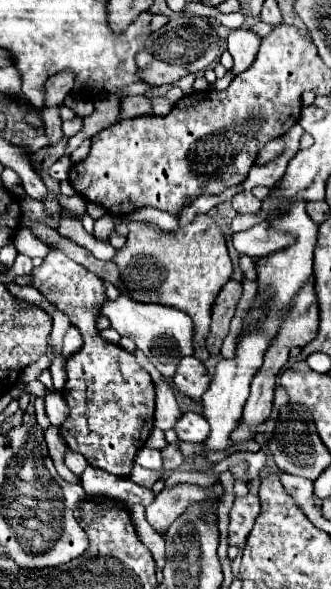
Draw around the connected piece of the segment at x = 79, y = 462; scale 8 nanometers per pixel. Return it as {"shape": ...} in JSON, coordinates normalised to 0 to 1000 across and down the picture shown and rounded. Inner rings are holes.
{"shape":[[[224,766],[224,779],[199,779],[199,789],[205,789],[205,796],[224,800],[230,806],[248,806],[248,800],[266,793],[266,783],[260,783],[242,769]]]}

